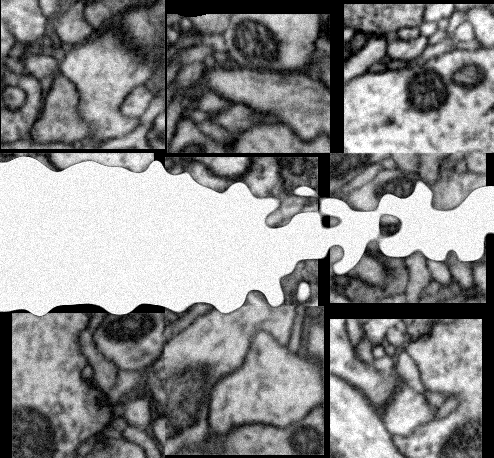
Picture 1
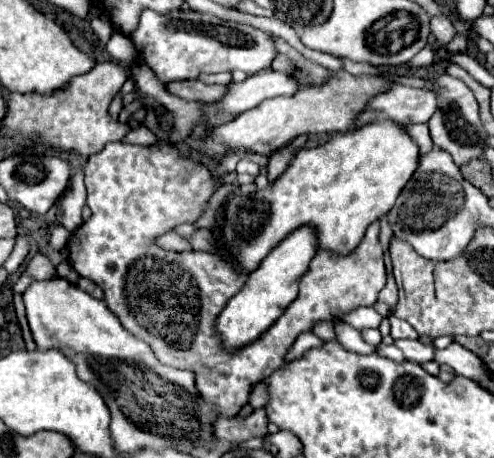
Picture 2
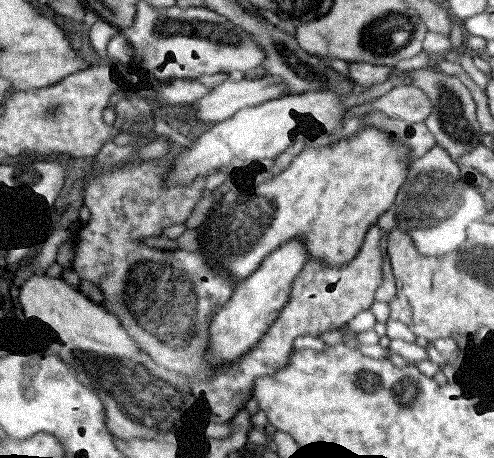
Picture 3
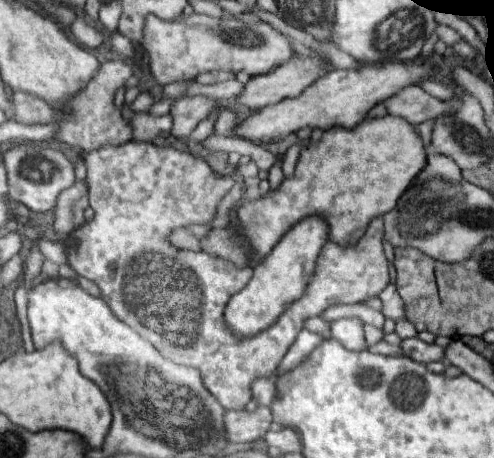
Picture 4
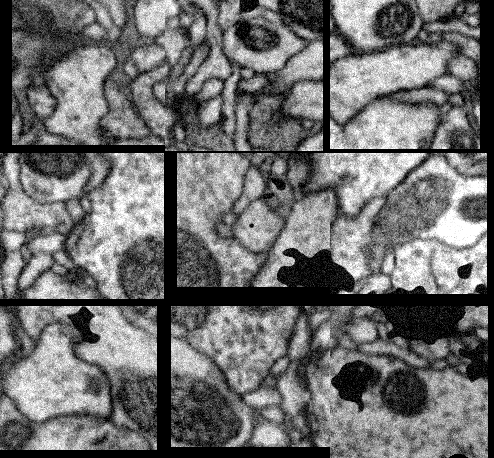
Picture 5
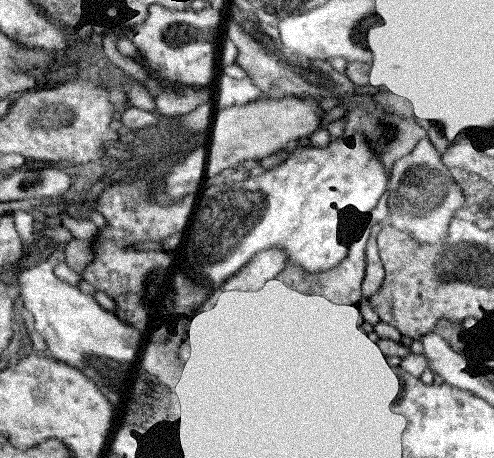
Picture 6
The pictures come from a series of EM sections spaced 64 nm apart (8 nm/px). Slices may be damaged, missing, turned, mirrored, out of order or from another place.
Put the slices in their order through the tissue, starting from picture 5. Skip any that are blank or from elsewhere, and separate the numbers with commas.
5, 1, 4, 2, 3, 6

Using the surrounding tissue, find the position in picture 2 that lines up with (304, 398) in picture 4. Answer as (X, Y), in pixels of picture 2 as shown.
(304, 398)

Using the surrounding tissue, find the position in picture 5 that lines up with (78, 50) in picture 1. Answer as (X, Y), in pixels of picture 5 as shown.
(98, 46)

